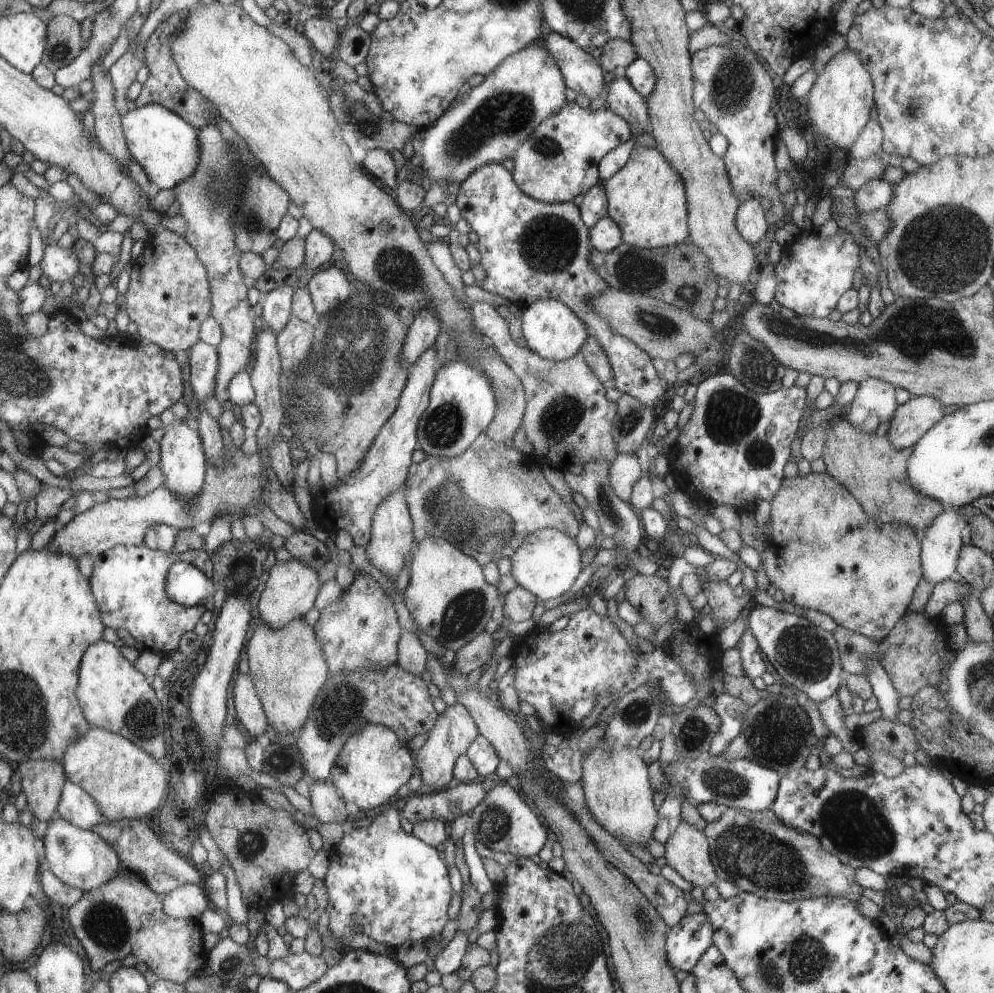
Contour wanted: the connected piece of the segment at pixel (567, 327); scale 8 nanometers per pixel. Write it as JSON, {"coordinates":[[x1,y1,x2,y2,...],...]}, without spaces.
{"coordinates":[[536,300,532,306,523,308,520,326,527,347,540,358,551,361,560,362,580,354,590,337,584,321,567,304,557,300]]}

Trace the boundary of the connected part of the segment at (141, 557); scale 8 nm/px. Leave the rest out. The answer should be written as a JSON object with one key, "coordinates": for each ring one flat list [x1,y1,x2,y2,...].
{"coordinates":[[142,545,113,547,94,558,91,591,103,612,104,624,112,630,128,630,128,634,143,644,144,651,166,656,178,650,180,638,194,630,200,622,200,616,206,612,206,606,184,606,168,598,166,594,166,577,172,564,187,562,213,580,212,560,204,548,189,550,182,554,154,550]]}

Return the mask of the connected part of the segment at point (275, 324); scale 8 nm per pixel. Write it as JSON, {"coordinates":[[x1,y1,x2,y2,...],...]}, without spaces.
{"coordinates":[[280,286,262,298,264,326,272,328,276,336,290,320,293,294,294,288]]}

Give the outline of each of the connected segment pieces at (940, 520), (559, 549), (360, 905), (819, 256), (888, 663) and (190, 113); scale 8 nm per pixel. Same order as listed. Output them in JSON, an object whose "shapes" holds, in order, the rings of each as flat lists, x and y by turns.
{"shapes":[[[944,507,944,511,920,534,923,576,932,586,944,580,960,579,956,564,963,546,962,530,967,524,969,521,954,507]],[[552,528,540,529,528,535,523,540,523,544,516,548,515,554,510,556,510,560,512,560,510,574,518,586,525,588,543,601,568,592,576,582,578,574,582,572,582,550,576,544,576,539]],[[394,796,374,812,373,821,367,829,351,828,344,831,340,843,332,846,328,852,330,866,323,878,328,892,325,911,329,916,328,928,337,937,364,934,395,949,408,940,425,942,430,938,435,939,448,922,452,886,446,864,442,862,436,847,428,848,424,841,402,830,398,802]],[[839,229,838,234,832,238,823,238,815,230,808,233,801,232,794,242,783,247,780,260,774,265,777,281,775,302,790,308,798,316,828,318,828,314,836,308,838,300,842,298,842,294,854,286,854,270,859,268,859,264,860,248,857,242,854,242,852,234,848,234,846,230]],[[926,610,907,612,887,638,879,642,880,664,900,696,912,697,928,685,943,687,945,669,955,655,955,651,950,648,948,628,949,625,944,624,944,620,939,617,926,616]],[[186,10,174,12,172,16,168,16,167,21,158,24,158,28,148,36,144,44,144,63,149,68,149,75,146,82,141,84,142,90,135,103,138,108,149,104,163,104,164,108,179,113,184,120,188,121,188,124,194,125,196,129,204,128,208,124,216,126,218,113,210,111,213,103,208,102,203,93,191,87,172,56,172,36,176,36,184,28,184,22,186,22]]]}

